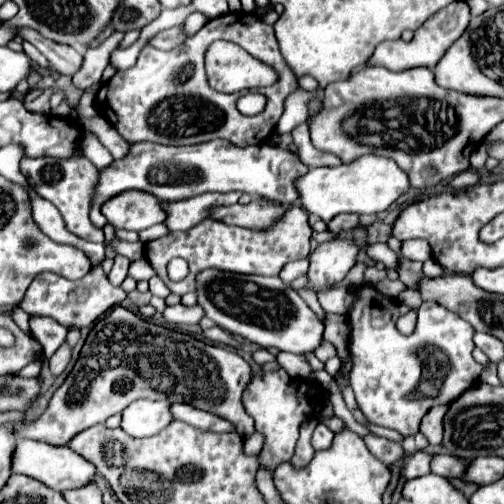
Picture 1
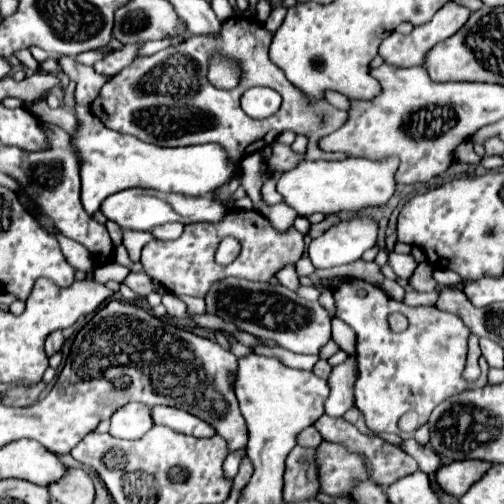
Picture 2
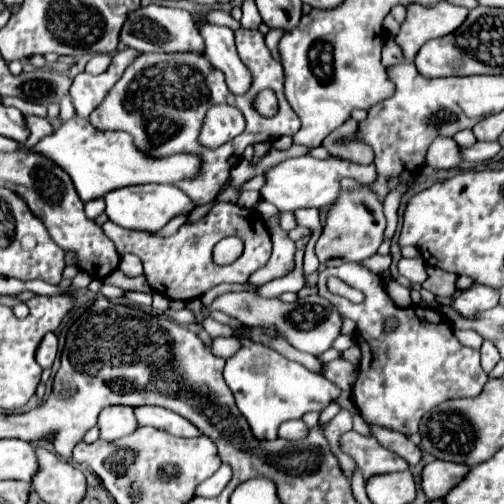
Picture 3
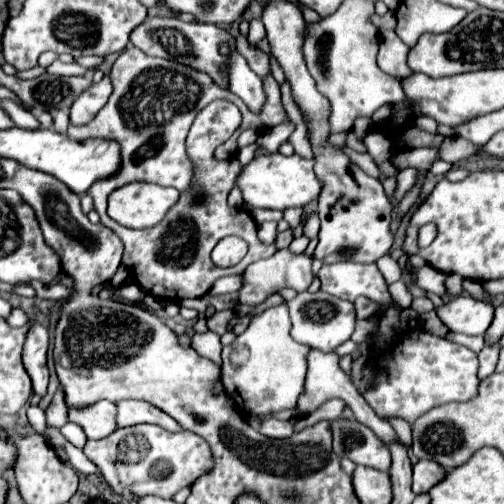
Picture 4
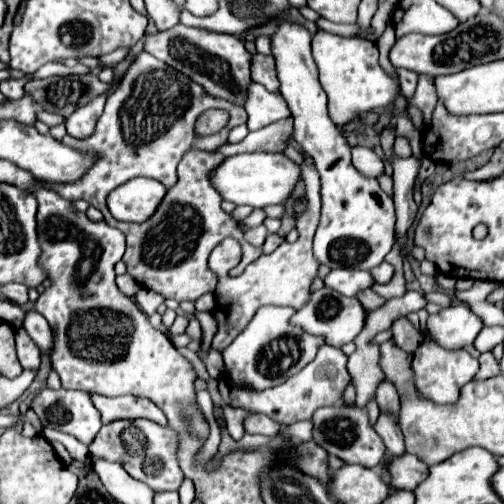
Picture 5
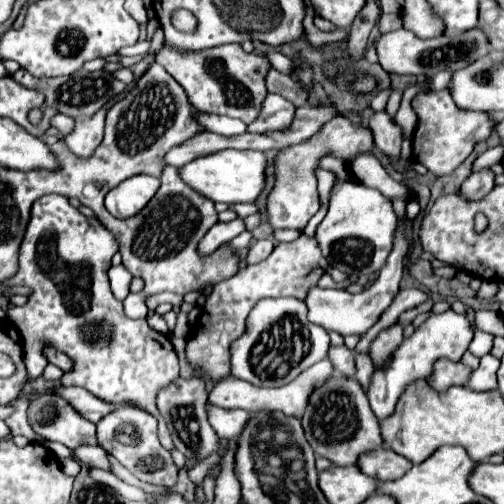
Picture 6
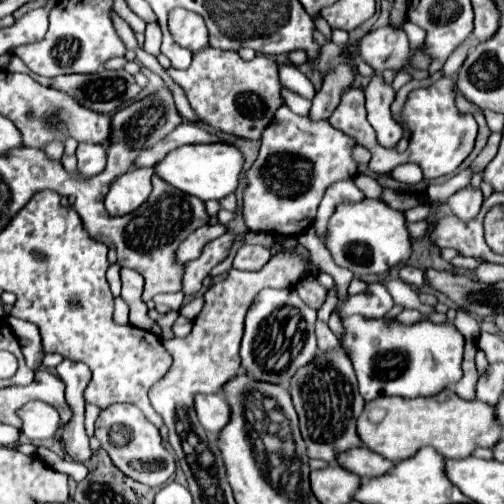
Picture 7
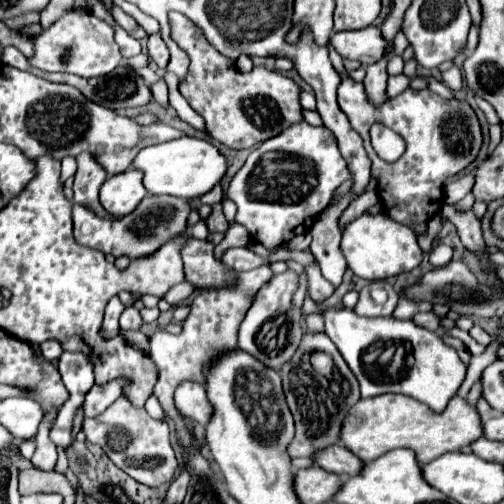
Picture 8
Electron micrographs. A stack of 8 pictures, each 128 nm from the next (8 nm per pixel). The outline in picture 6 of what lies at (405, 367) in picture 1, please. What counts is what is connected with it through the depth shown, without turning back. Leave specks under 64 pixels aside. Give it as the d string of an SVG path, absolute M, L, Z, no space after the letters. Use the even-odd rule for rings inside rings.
M438 360L434 364L434 374L428 380L428 384L438 390L444 392L450 386L456 384L464 384L470 378L470 370L462 364L462 362L450 362L450 360Z

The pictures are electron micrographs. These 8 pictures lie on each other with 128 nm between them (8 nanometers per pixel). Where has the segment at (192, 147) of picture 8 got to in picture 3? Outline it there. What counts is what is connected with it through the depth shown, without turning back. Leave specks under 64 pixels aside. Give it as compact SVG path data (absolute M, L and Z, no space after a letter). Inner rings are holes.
M312 156L290 158L264 172L266 182L260 188L260 198L274 204L280 212L330 206L340 192L340 178L344 176L350 176L360 184L372 184L376 180L376 168L372 164L362 166L362 164L354 164L350 160L340 160L340 158L326 158L326 160L318 160Z

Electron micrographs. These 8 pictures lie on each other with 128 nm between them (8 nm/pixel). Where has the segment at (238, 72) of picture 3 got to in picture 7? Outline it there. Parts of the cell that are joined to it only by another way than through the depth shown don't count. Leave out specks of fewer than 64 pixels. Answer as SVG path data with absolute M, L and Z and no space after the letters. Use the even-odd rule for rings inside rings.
M288 106L276 112L274 122L262 134L262 146L256 162L246 172L246 188L242 192L242 216L244 224L252 232L266 232L276 236L300 236L304 234L316 216L318 204L324 192L340 180L350 180L358 174L358 164L350 156L354 140L336 130L328 120L310 120L294 114Z

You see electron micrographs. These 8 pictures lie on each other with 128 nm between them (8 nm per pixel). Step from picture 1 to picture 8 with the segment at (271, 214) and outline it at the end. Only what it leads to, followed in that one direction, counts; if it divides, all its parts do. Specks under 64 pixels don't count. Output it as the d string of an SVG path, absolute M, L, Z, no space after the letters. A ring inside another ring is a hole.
M134 168L106 178L100 188L100 204L114 216L130 214L144 196L146 190L142 186L142 174Z

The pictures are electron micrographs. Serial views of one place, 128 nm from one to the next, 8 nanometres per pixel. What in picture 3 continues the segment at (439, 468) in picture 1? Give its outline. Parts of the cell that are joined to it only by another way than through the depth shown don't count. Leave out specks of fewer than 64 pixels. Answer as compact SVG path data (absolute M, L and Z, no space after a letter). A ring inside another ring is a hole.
M368 424L372 430L372 436L388 450L392 450L394 454L402 456L408 464L416 466L422 460L422 452L418 450L418 446L414 446L404 434L400 432L392 432L390 428L376 428L374 424Z

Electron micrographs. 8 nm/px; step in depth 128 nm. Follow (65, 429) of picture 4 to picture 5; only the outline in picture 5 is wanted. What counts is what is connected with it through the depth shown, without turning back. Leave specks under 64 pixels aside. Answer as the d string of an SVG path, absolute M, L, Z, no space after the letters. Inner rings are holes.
M44 428L42 434L44 434L48 440L56 440L56 442L64 444L66 450L70 452L72 460L82 462L82 464L86 466L86 470L92 472L92 468L90 468L90 452L88 452L88 446L86 446L86 444L82 444L82 442L78 442L74 436L64 434L64 432L58 432L58 430L54 430L54 428Z

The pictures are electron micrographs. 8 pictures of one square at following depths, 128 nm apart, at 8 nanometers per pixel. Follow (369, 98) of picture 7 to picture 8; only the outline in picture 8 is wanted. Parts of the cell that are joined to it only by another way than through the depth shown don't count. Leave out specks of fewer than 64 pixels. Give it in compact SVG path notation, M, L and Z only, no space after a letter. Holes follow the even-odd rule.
M386 52L380 62L376 64L368 64L366 66L366 78L364 78L364 86L366 92L370 96L370 100L374 104L382 104L386 102L386 64L390 60L390 52Z

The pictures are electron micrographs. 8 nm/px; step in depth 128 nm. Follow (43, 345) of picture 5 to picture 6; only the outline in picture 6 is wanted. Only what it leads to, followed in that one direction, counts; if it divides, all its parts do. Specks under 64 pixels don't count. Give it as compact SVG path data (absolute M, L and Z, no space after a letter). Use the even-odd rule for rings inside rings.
M46 348L46 358L48 362L52 362L54 366L58 366L62 372L70 372L72 370L72 360L66 354L56 352L54 348Z

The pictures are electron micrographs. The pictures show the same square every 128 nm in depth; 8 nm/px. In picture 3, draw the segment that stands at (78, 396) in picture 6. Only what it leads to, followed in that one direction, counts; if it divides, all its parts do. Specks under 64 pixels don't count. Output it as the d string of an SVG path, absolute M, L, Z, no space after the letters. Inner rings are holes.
M136 406L136 422L138 426L154 426L160 430L166 430L174 436L200 436L200 430L192 426L186 418L164 410L160 406Z

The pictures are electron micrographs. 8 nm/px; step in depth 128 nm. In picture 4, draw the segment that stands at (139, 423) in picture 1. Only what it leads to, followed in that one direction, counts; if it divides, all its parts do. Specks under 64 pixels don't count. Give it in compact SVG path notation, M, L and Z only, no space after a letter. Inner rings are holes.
M100 400L90 408L70 408L68 406L68 422L78 424L88 440L100 440L116 430L116 406L108 400Z

